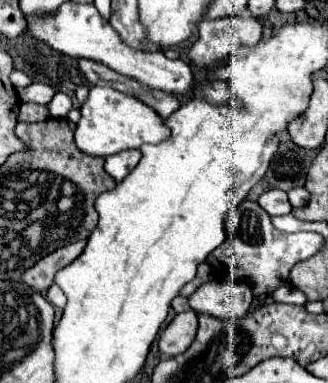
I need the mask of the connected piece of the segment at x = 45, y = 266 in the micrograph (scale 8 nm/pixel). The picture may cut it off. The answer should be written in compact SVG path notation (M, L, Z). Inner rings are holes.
M80 240L80 242L58 248L56 252L40 258L32 268L28 268L22 276L22 280L28 286L32 286L36 292L44 294L50 288L50 284L54 282L56 272L62 270L64 266L68 266L74 258L78 258L80 252L84 250L84 246L86 246L86 240Z

